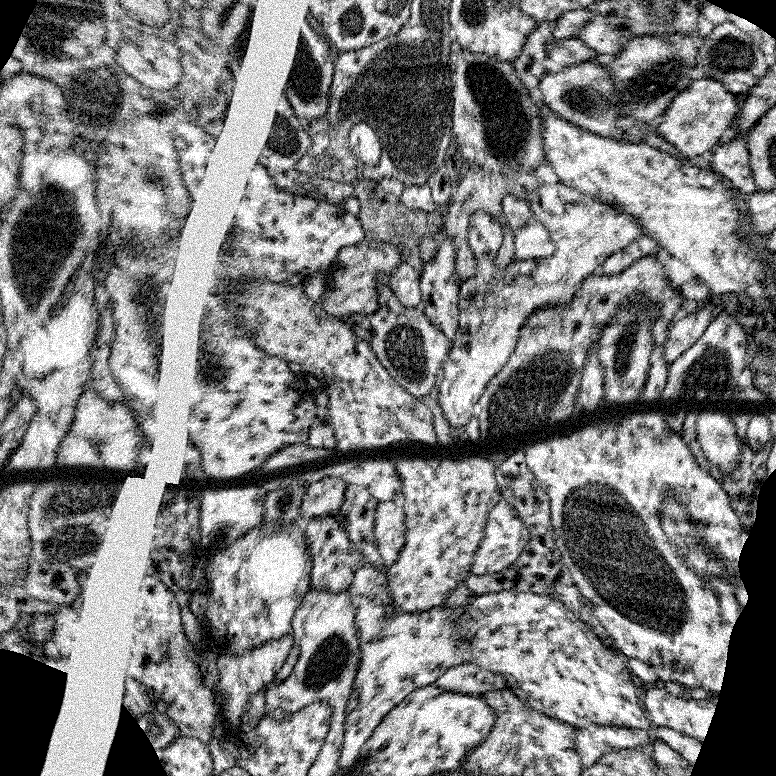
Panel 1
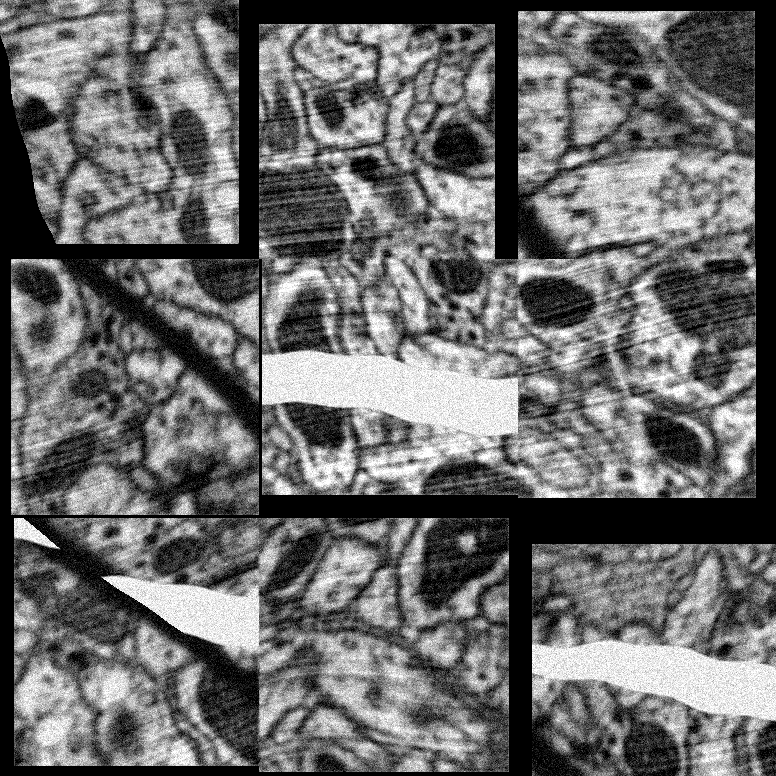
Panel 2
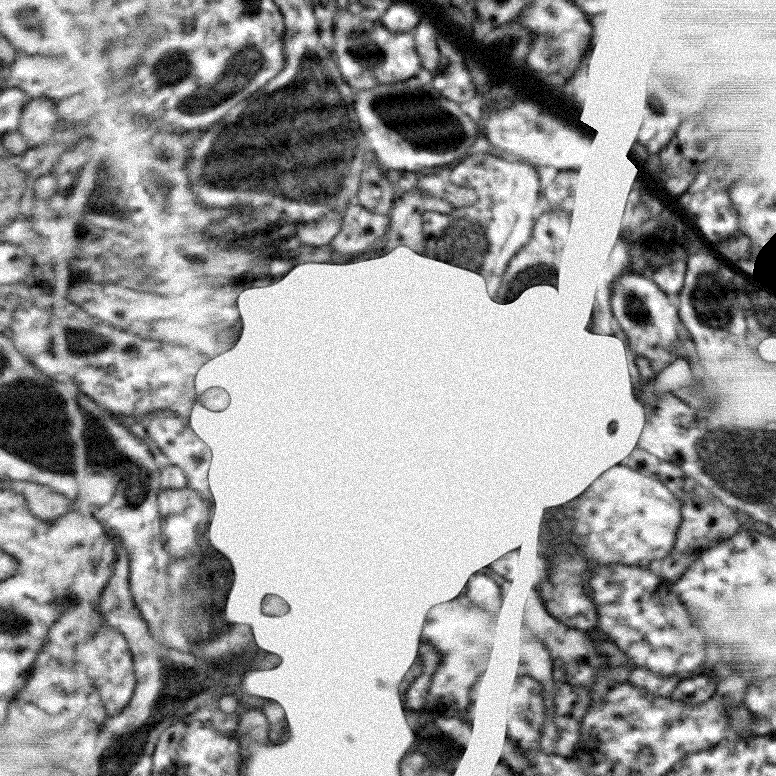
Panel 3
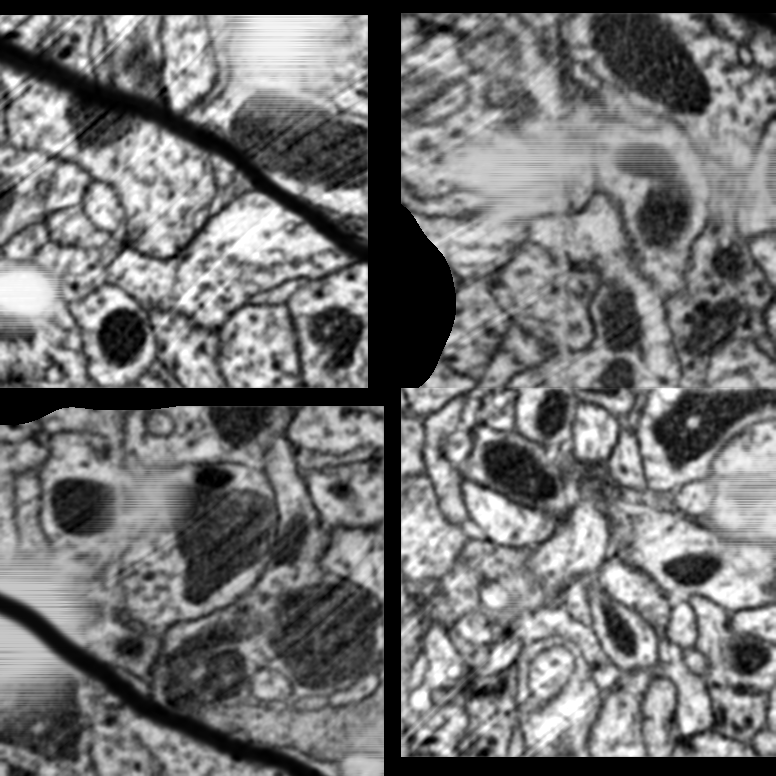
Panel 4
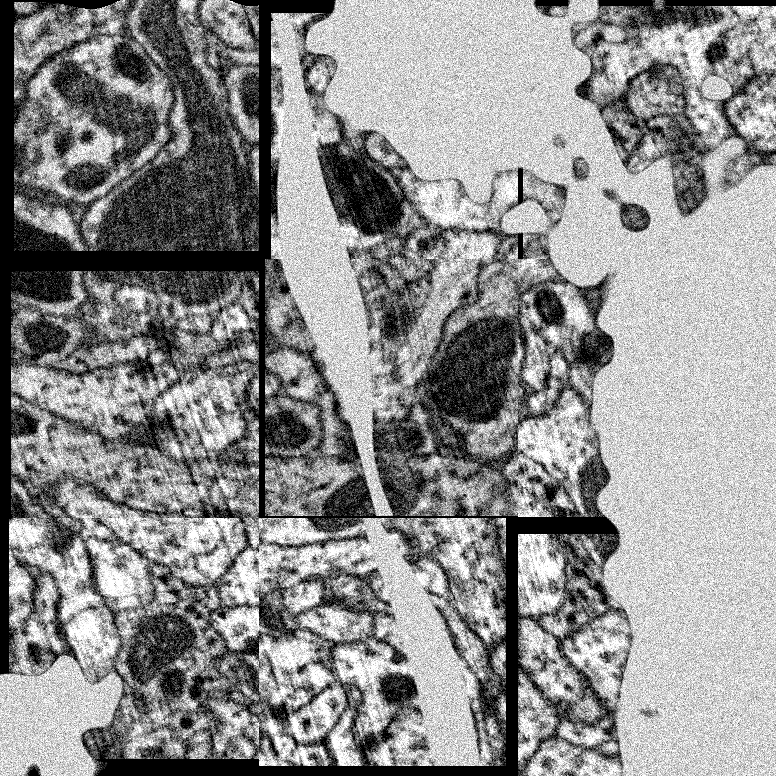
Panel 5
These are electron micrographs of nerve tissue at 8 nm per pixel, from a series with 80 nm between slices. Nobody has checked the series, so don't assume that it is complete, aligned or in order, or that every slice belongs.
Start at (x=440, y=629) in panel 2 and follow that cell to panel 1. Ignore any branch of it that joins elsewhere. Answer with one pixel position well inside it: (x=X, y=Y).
(x=766, y=209)

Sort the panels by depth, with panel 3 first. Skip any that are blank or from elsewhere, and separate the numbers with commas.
3, 5, 1, 2, 4

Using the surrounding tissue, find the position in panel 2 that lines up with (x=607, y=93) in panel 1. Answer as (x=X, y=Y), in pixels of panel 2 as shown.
(x=468, y=135)

